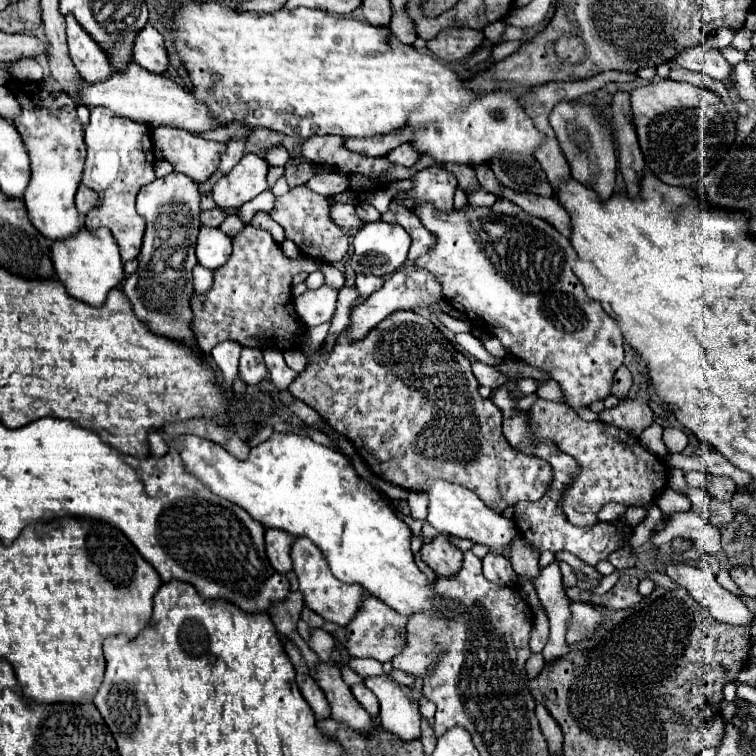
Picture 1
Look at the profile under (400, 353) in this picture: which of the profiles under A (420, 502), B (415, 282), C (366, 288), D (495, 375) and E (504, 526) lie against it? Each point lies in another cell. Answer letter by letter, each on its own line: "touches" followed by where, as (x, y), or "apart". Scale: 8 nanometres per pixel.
A: touches (417, 491)
B: touches (375, 325)
C: apart
D: touches (474, 375)
E: touches (465, 487)

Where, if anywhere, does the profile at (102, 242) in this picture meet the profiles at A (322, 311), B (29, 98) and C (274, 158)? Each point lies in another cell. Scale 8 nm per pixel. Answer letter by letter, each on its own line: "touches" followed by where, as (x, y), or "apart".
A: apart
B: touches (68, 235)
C: apart

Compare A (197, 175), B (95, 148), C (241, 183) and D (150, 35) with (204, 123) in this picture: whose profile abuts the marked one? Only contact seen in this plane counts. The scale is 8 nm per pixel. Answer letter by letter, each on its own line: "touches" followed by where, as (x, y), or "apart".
A: touches (174, 127)
B: touches (121, 116)
C: apart
D: touches (147, 70)

